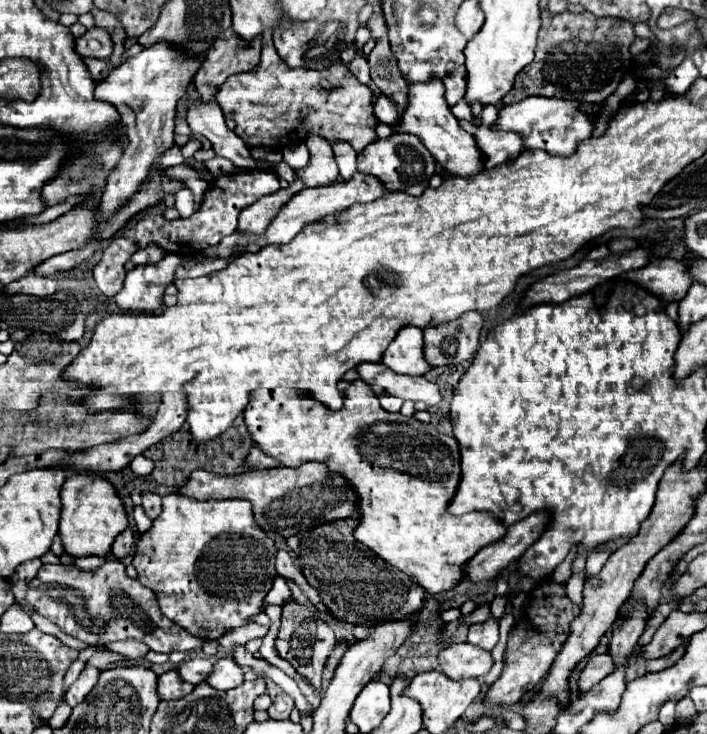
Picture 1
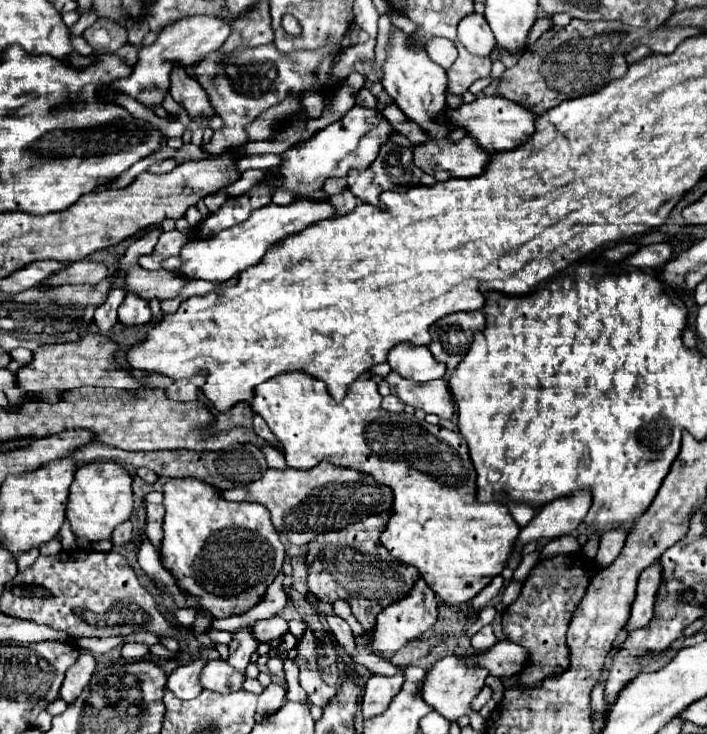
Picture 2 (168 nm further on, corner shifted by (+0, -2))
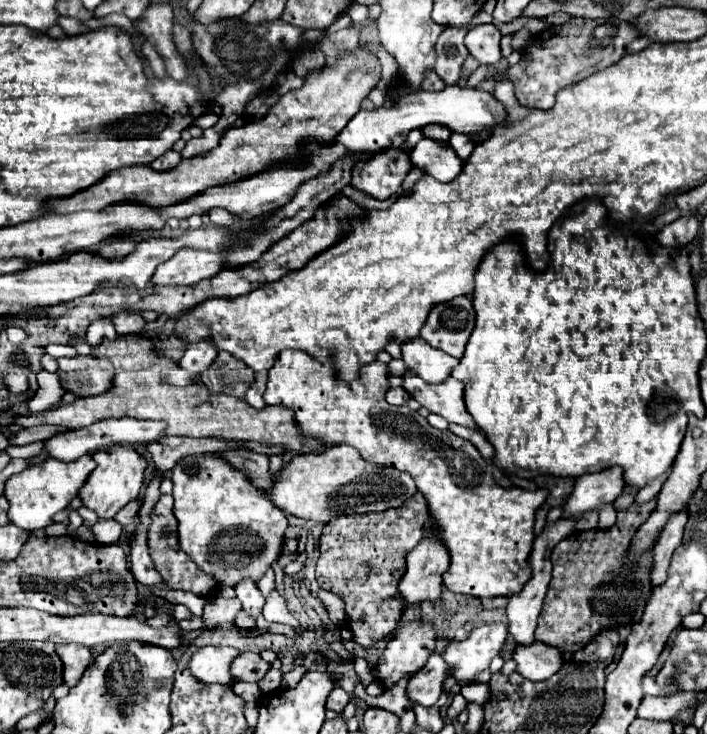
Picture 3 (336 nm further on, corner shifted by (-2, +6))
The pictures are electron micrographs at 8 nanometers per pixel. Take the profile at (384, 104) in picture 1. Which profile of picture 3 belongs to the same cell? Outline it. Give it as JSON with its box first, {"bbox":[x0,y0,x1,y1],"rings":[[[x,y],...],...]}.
{"bbox":[422,125,450,141],"rings":[[[426,125],[426,127],[422,127],[422,133],[424,133],[424,137],[440,139],[440,141],[448,141],[448,137],[450,137],[450,131],[442,129],[442,125]]]}

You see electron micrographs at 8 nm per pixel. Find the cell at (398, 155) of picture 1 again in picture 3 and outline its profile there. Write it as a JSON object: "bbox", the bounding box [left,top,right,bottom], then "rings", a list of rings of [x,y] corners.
{"bbox":[352,149,412,199],"rings":[[[384,149],[368,161],[358,161],[352,167],[352,185],[376,199],[388,199],[400,193],[406,173],[412,169],[406,149]]]}

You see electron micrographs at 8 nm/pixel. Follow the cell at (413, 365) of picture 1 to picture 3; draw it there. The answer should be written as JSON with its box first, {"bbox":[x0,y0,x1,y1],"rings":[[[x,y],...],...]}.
{"bbox":[402,337,458,383],"rings":[[[422,337],[402,345],[402,361],[426,383],[442,383],[450,375],[452,367],[458,365],[456,357],[430,347]]]}

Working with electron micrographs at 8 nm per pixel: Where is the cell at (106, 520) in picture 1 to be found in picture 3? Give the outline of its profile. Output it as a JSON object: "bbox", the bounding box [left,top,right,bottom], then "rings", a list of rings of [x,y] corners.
{"bbox":[78,445,146,519],"rings":[[[112,445],[110,449],[100,449],[92,455],[92,459],[98,465],[88,475],[88,479],[82,485],[78,497],[82,499],[82,505],[88,507],[90,511],[94,511],[100,519],[112,519],[124,505],[138,499],[140,489],[142,489],[142,481],[144,481],[146,461],[130,445]]]}

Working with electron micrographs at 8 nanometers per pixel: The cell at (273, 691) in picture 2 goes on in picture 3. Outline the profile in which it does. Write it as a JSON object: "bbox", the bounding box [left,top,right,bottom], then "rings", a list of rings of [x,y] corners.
{"bbox":[282,667,306,689],"rings":[[[296,667],[290,673],[286,673],[282,679],[282,689],[292,689],[294,685],[298,685],[298,681],[302,679],[302,673],[306,673],[304,667]]]}

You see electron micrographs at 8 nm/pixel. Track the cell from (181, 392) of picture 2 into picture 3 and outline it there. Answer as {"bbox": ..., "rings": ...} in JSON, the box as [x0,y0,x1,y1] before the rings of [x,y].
{"bbox":[180,341,218,375],"rings":[[[200,341],[200,345],[188,345],[184,357],[180,359],[180,369],[202,375],[216,359],[218,351],[214,349],[214,345],[210,345],[210,341]]]}

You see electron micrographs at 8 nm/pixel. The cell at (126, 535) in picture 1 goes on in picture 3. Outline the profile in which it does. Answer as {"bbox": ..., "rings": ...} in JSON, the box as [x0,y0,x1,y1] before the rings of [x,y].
{"bbox":[114,501,140,527],"rings":[[[130,501],[130,505],[126,505],[126,509],[120,509],[120,511],[118,511],[118,517],[114,517],[114,519],[116,519],[122,527],[130,527],[130,525],[136,521],[138,507],[140,507],[140,501]]]}

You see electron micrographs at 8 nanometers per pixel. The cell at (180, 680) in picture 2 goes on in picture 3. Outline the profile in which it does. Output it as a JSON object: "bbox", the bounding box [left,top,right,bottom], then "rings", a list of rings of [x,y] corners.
{"bbox":[188,647,236,683],"rings":[[[200,647],[192,655],[188,669],[198,683],[230,683],[228,665],[236,655],[234,647]]]}

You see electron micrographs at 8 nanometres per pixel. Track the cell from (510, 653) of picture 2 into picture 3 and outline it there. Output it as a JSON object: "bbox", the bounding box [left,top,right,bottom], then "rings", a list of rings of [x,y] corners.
{"bbox":[512,641,562,681],"rings":[[[538,641],[530,645],[514,645],[512,659],[516,663],[516,671],[530,681],[546,681],[562,667],[562,653]]]}

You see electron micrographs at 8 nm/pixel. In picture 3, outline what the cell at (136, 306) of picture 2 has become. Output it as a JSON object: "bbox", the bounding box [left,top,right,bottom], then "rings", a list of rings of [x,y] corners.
{"bbox":[114,311,146,335],"rings":[[[120,311],[114,317],[114,327],[118,331],[118,335],[138,335],[146,325],[146,319],[142,317],[140,311]]]}

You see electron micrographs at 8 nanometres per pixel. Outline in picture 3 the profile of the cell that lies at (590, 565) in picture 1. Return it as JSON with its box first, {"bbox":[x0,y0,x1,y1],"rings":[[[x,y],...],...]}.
{"bbox":[634,473,668,505],"rings":[[[668,473],[662,475],[662,477],[658,477],[658,481],[652,481],[652,485],[646,485],[646,489],[640,489],[640,491],[636,493],[634,503],[636,503],[636,505],[644,505],[644,503],[652,501],[652,499],[658,495],[658,491],[660,491],[662,483],[666,481],[666,477],[668,477]]]}

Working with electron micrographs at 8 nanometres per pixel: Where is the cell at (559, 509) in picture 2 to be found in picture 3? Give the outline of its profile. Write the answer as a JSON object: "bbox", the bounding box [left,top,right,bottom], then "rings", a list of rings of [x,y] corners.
{"bbox":[564,469,622,517],"rings":[[[622,469],[588,473],[574,481],[574,489],[564,503],[564,517],[580,517],[586,511],[612,503],[622,493]]]}

